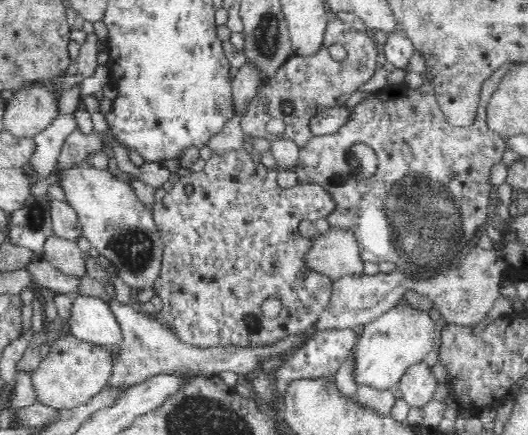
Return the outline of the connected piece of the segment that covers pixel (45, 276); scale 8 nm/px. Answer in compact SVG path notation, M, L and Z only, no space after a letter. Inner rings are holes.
M42 255L34 258L26 269L32 272L36 285L50 290L54 295L73 297L82 283L82 276L69 275L55 269Z

